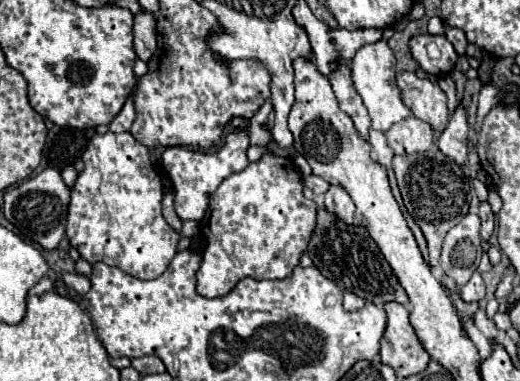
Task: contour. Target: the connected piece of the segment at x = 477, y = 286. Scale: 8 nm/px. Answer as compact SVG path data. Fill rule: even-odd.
M474 273L470 283L464 285L464 289L460 289L460 297L466 301L466 303L472 303L472 301L482 301L484 299L484 281L480 277L480 273Z

